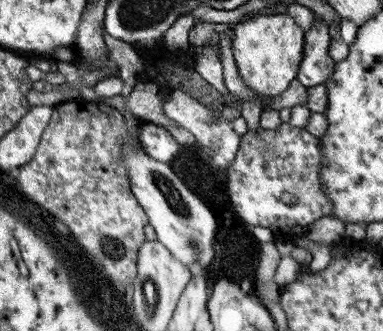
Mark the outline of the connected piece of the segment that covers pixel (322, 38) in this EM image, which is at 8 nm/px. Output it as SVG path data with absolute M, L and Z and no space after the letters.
M316 17L312 27L305 32L304 56L296 73L296 79L305 87L323 84L333 73L336 62L329 55L329 26L322 18Z

